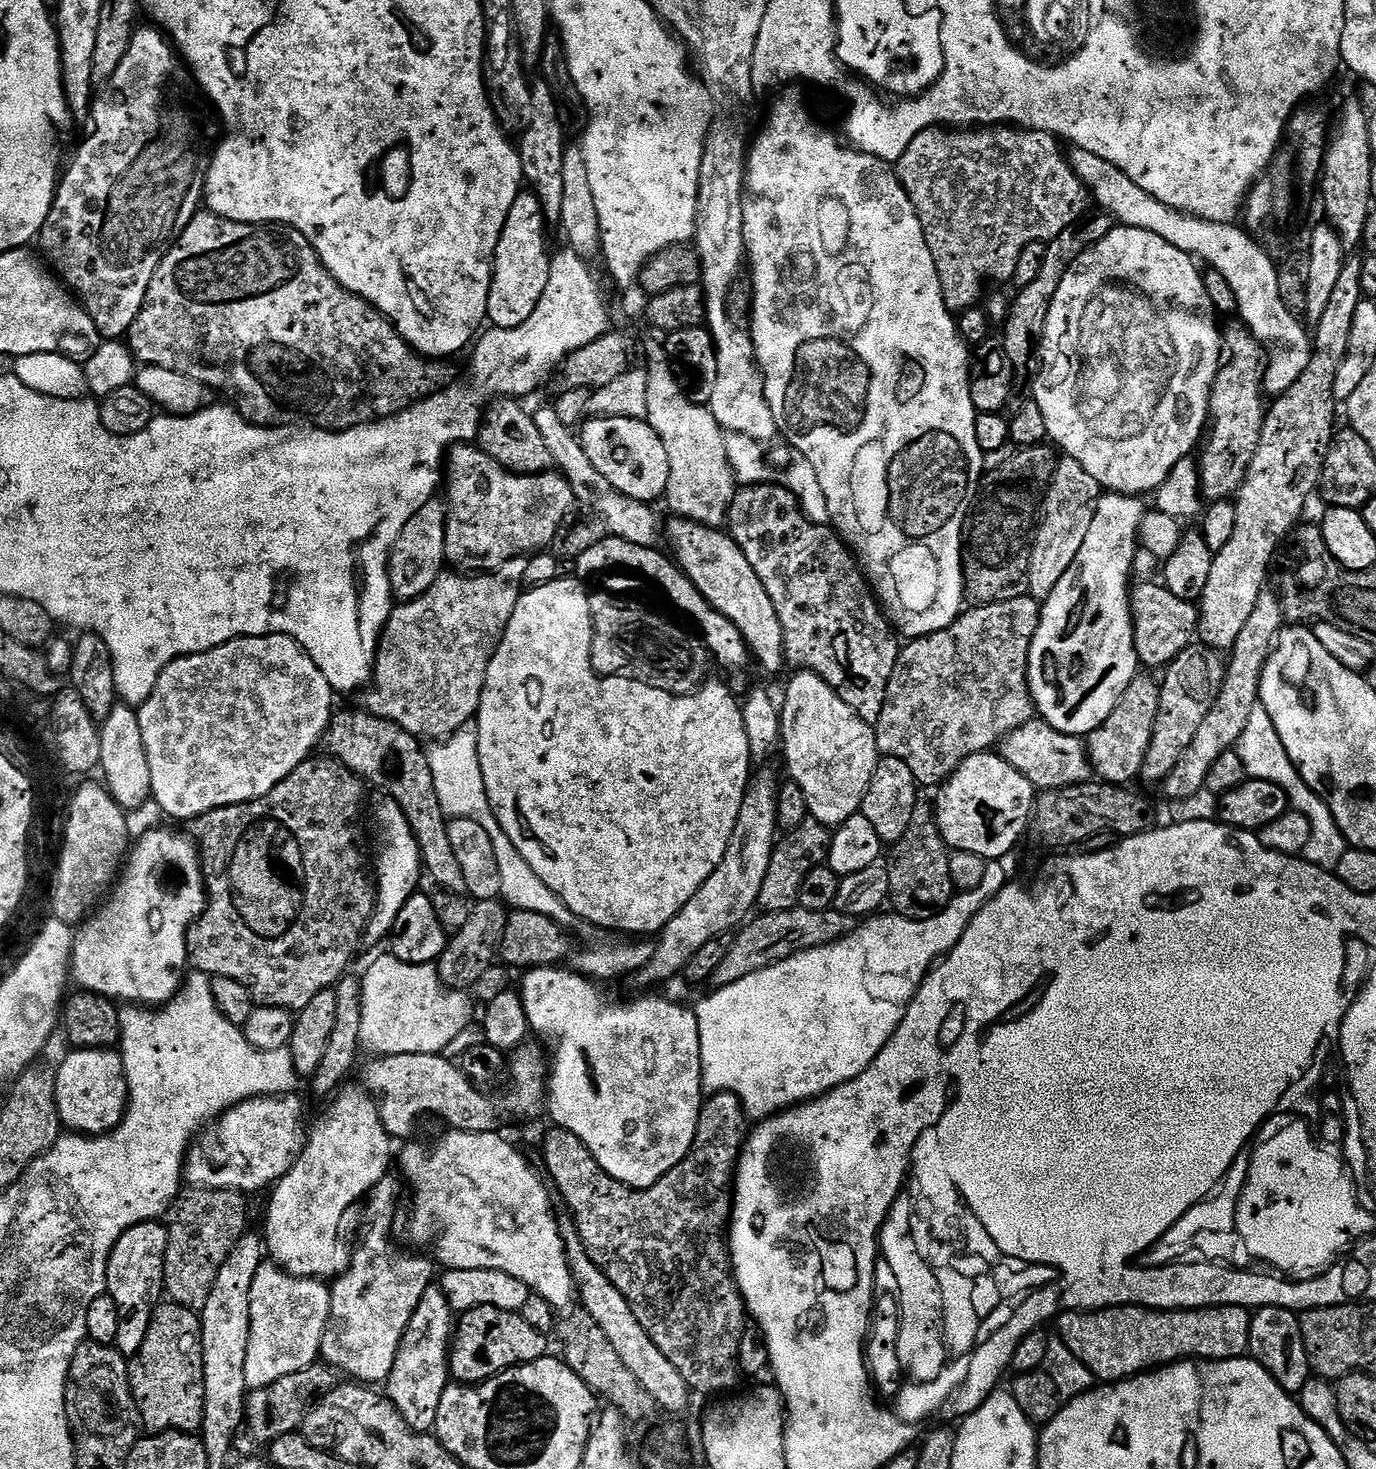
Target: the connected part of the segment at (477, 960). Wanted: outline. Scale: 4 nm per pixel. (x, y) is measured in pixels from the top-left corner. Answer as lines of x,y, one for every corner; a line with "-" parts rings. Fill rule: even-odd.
499,899
475,901
471,910
470,918
466,918
466,926
451,935
438,961
440,981
446,988
453,990
475,989
478,978
482,978
482,974
486,974
486,970
493,967
495,960
492,959
495,956
497,959
508,925
509,909

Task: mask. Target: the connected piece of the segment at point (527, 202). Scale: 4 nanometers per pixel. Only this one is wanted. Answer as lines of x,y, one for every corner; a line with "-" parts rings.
522,190
510,206
506,226
498,238
492,263
492,285
488,299
488,320
493,328
517,328
534,314
548,285
554,260
548,257
548,228
544,207
535,192

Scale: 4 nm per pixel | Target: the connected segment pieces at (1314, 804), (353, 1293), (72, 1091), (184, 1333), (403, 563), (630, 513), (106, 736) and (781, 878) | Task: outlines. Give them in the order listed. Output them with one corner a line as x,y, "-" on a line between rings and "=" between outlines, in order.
1257,706
1250,712
1250,722
1246,730
1242,730
1242,738
1236,743
1234,749
1242,758
1242,766
1246,766
1249,777
1253,780
1274,782
1274,786
1282,786
1286,790
1289,805
1295,811
1306,814
1310,818
1310,842
1306,842
1303,859
1309,864
1335,870
1338,862
1342,862
1342,854
1346,854
1350,847
1347,838
1338,830
1338,822
1334,822
1334,814
1330,814
1330,806
1302,778
1296,769
1296,763
1286,754
1286,746
1282,746
1282,738
1278,738
1278,730
1274,730
1274,722
1270,722
1270,714
1262,706
=
395,1175
383,1176
372,1187
370,1193
372,1205
368,1208
368,1220
372,1225
369,1226
364,1241
357,1246
356,1253
354,1251
351,1253
347,1270
331,1285
332,1309
320,1343
323,1363
332,1365
337,1372
365,1386
380,1386
387,1381
388,1375
394,1370
394,1358
400,1349
406,1326
410,1326
410,1318
414,1310
418,1310
418,1302
422,1302
422,1294
426,1294
426,1290
433,1283
433,1261
429,1257
428,1261
424,1257
427,1255
424,1254
411,1256
408,1252
400,1252
399,1246
391,1240
392,1219
396,1216
396,1195
400,1192
400,1184
402,1188
401,1177
=
77,1048
69,1053
60,1068
55,1069
61,1125
85,1136
112,1133
124,1121
128,1110
128,1075
124,1069
124,1057
110,1048
=
159,1303
141,1349
131,1357
128,1381
145,1433
199,1433
204,1424
204,1347
199,1315
181,1304
=
436,498
429,500
426,506
422,506
422,510
418,510
412,515
410,522
406,522
398,542
392,547
392,551
388,553
388,577
390,578
392,595
397,601
403,602
418,598
423,592
430,590
430,586
434,586
434,582
445,571
444,525
446,523
446,508
443,503
440,505
438,501
439,499
=
554,406
548,408
535,409
534,419
538,426
538,431
542,433
542,438
546,442
546,447
550,450
550,458
553,465
558,469
564,481
572,487
572,495
583,507
593,508
606,522
609,533
618,538
625,538
635,545
646,545
655,547
658,540
658,520
651,508
651,505
631,499
626,494
622,494
598,470
594,470
594,462
590,462
584,449
584,443
580,441
579,435
574,431
573,425
562,422
558,418
558,410
=
117,702
114,710
110,710
110,718
106,718
100,724
100,741
102,742
102,754
100,755
99,771
104,772
102,777
112,799
119,808
131,810
140,808
144,803
152,800
152,783
150,782
150,762
146,758
146,742
142,742
142,726
138,722
137,709
128,704
=
811,818
802,822
792,832
781,835
776,847
772,849
770,870
766,870
766,879
762,881
762,890
756,903
761,913
785,912
797,907
800,891
807,876
820,865
827,865
828,845
832,842
832,832
817,820

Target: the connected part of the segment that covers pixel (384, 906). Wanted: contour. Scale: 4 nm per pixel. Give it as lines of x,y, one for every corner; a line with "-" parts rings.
380,798
376,809
372,812
372,820
376,823
376,844
380,849
376,852
376,868
374,864
374,883
376,886
376,910
368,924
367,939
380,940
389,935
398,918
398,910
406,906
406,902
417,891
416,883
422,876
420,847
412,833
410,822
406,822
406,814
398,806
398,802

